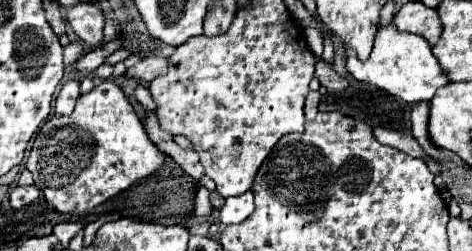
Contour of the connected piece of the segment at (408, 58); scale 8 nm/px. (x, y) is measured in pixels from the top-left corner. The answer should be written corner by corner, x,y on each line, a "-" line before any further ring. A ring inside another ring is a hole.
395,25
379,27
375,35
375,45
367,61
359,61
355,51
347,47
347,71
363,83
375,85
395,97
401,97
407,103
417,103
417,101
431,101
435,91
443,85
449,83
449,79
443,75
435,55
431,53
431,45
413,33
397,31

